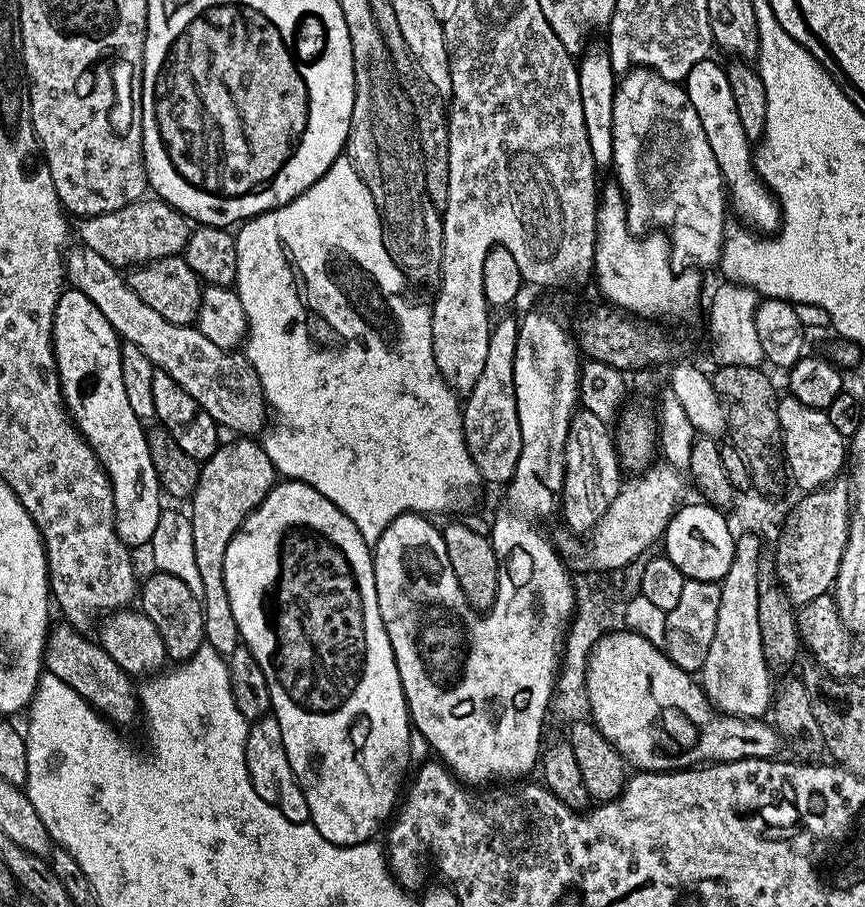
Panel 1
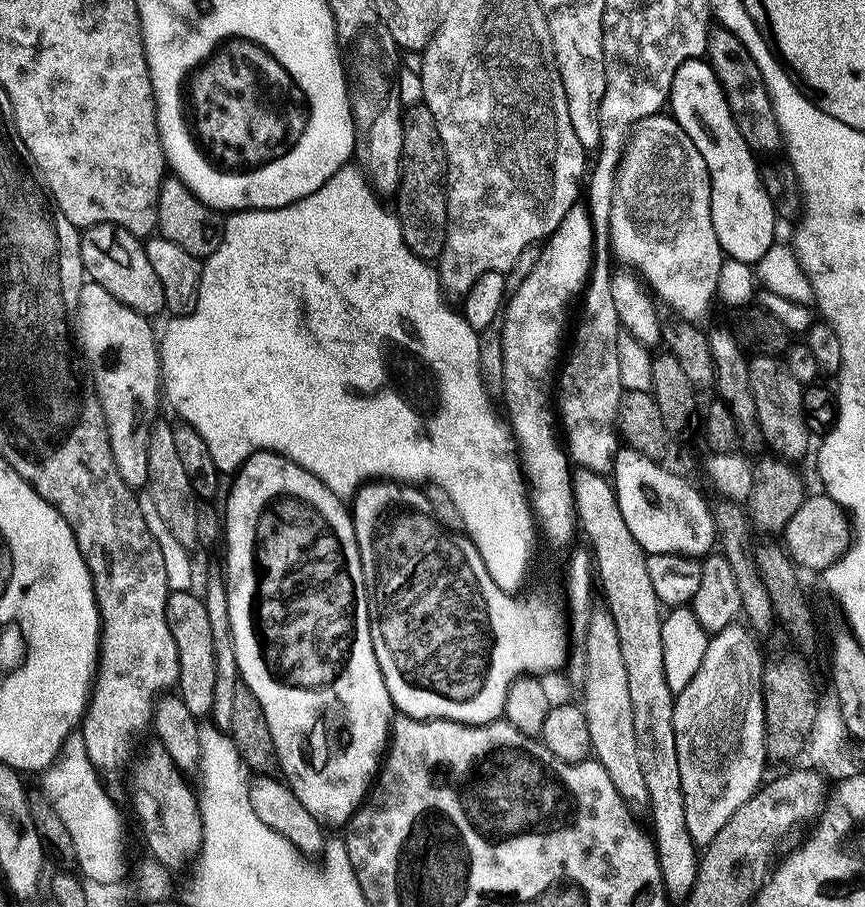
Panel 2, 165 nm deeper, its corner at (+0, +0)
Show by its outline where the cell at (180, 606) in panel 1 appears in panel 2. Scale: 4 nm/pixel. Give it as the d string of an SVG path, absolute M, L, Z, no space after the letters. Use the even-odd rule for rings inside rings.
M195 591L172 592L166 606L166 622L170 626L170 634L174 634L174 646L178 646L178 695L192 716L211 717L214 710L214 689L218 687L218 654L214 650L210 614L203 599Z

